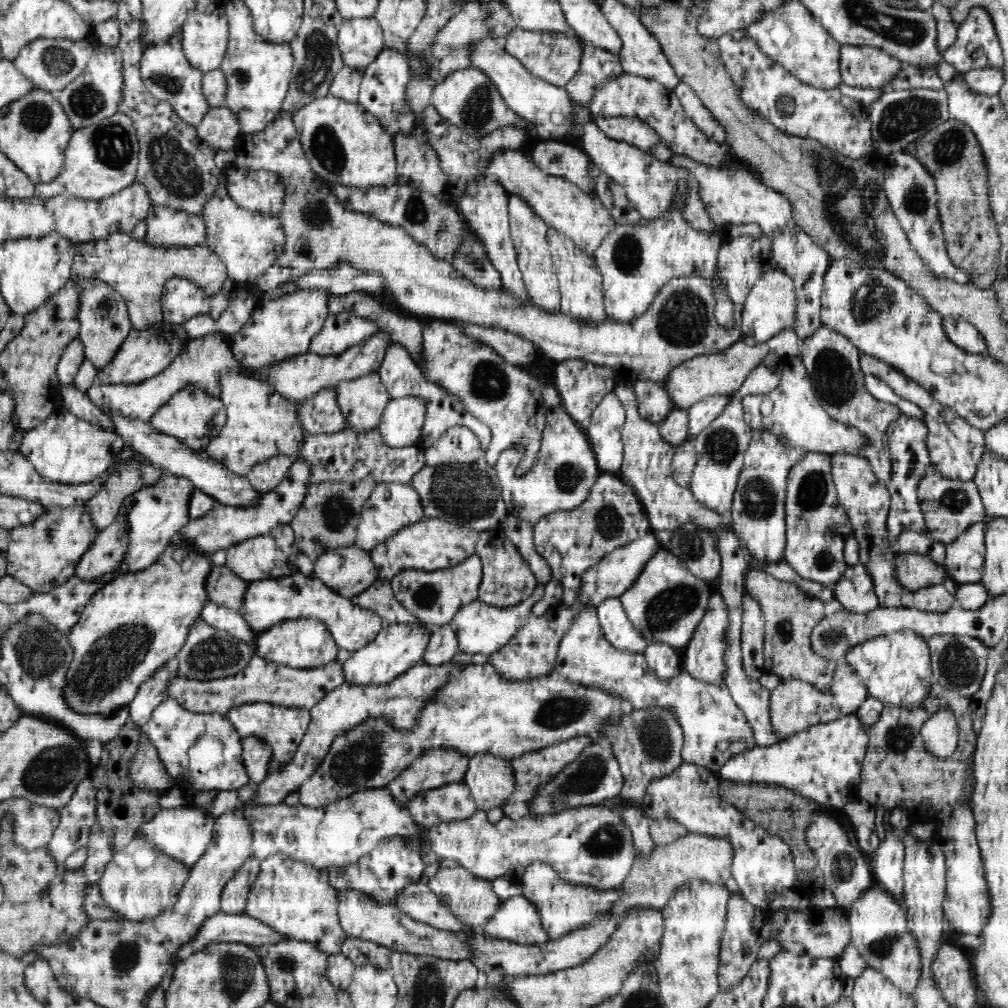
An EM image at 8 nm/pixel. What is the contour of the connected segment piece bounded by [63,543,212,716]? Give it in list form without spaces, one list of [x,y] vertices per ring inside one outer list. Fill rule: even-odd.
[[[171,544],[168,551],[160,555],[160,558],[156,560],[154,564],[146,567],[136,573],[125,573],[112,582],[106,584],[104,588],[100,588],[99,591],[94,593],[94,596],[90,598],[88,604],[82,609],[79,614],[78,622],[69,630],[67,637],[69,643],[72,645],[74,656],[70,666],[66,673],[65,685],[63,688],[63,697],[65,703],[78,714],[99,714],[100,716],[109,716],[110,712],[116,712],[118,708],[124,708],[128,706],[132,699],[136,696],[138,689],[144,680],[148,680],[162,664],[166,664],[168,660],[174,658],[179,650],[184,646],[190,627],[201,618],[201,612],[204,605],[209,601],[207,590],[205,589],[205,583],[208,578],[208,574],[211,572],[211,560],[209,559],[210,553],[199,552],[195,548],[190,548],[184,544]]]

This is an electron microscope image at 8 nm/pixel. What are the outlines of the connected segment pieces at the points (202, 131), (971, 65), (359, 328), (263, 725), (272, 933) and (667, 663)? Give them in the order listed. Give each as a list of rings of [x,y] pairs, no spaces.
[[[210,107],[196,127],[198,136],[215,151],[238,147],[242,134],[236,115],[224,107]]]
[[[974,6],[957,28],[955,42],[943,53],[946,62],[962,73],[978,68],[1003,70],[1003,50],[985,8]]]
[[[340,312],[328,315],[321,332],[312,340],[309,352],[317,356],[339,356],[348,348],[372,336],[376,336],[379,327],[355,312]]]
[[[254,702],[254,704],[240,704],[236,708],[230,708],[227,714],[230,722],[235,726],[241,738],[255,736],[263,740],[271,750],[271,759],[268,765],[268,773],[273,774],[290,762],[296,754],[296,748],[300,746],[304,733],[311,722],[311,712],[304,708],[280,707],[267,702]]]
[[[220,912],[204,922],[200,932],[196,932],[196,938],[184,946],[185,951],[181,957],[189,952],[202,949],[210,943],[242,943],[250,947],[259,947],[265,944],[279,943],[286,939],[286,936],[268,925],[241,913],[230,915]]]
[[[652,640],[647,643],[643,652],[647,665],[660,678],[674,678],[682,671],[682,657],[680,653],[668,644]]]

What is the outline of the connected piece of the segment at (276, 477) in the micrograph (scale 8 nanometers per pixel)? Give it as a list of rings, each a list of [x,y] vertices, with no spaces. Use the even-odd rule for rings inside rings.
[[[272,456],[271,459],[252,466],[252,470],[247,474],[248,480],[252,483],[252,487],[261,493],[270,492],[286,478],[292,462],[294,462],[292,456]]]

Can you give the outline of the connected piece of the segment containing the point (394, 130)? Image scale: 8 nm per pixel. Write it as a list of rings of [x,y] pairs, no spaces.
[[[382,48],[382,52],[376,56],[368,68],[364,68],[359,86],[360,103],[390,135],[412,134],[416,126],[418,114],[410,109],[407,102],[406,86],[410,80],[409,66],[406,54],[402,54],[393,48]]]

